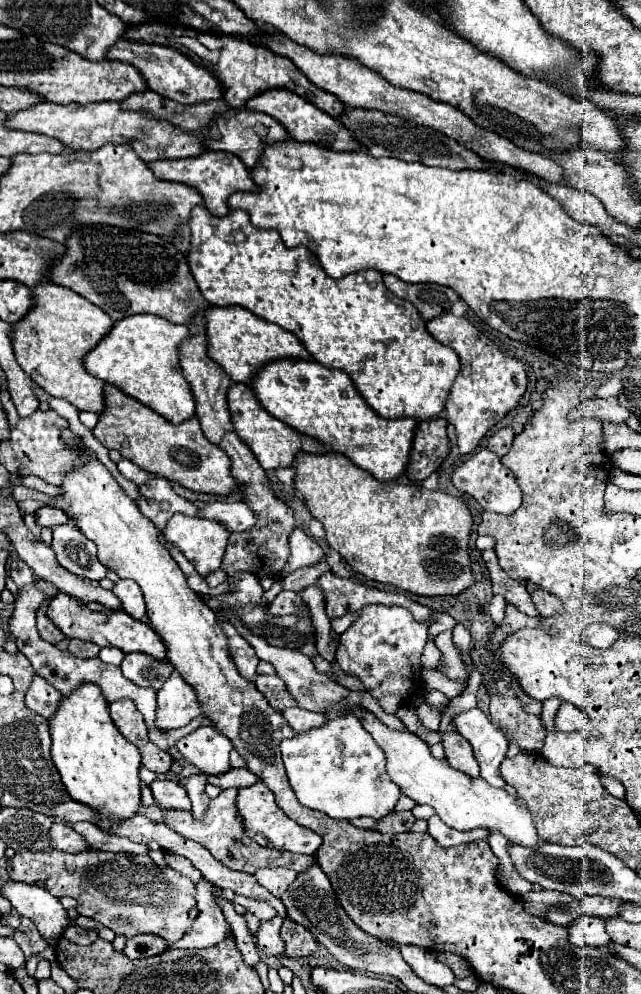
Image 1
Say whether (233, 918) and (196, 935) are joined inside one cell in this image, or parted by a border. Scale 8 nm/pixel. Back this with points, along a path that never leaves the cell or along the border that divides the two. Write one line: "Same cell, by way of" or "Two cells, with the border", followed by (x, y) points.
Two cells, with the border (221, 894), (217, 896), (217, 902), (231, 927), (231, 932)

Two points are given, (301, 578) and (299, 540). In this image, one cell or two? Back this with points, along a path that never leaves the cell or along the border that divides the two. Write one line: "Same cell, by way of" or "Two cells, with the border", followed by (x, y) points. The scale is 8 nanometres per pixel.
Two cells, with the border (283, 578), (286, 578), (296, 569), (300, 569), (300, 567), (314, 565), (314, 563), (326, 559)

